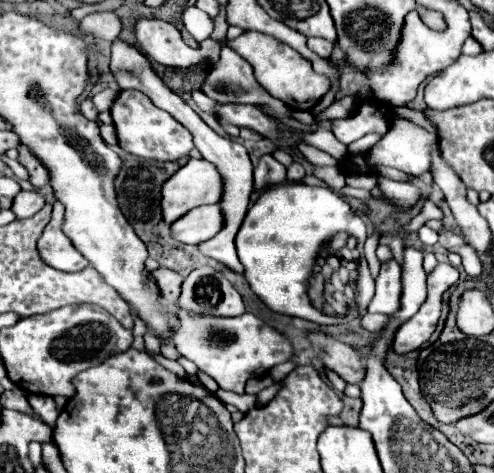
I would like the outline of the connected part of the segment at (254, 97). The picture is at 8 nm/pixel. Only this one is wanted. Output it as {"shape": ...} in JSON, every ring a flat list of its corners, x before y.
{"shape":[[222,38,220,42,220,46,222,46,222,50,220,50,220,58,218,58,218,62,212,66,212,70,210,70,210,74,208,74,208,80,206,80,206,84,202,86,202,92,206,94,206,96,210,96,210,98,214,98,218,104,230,104,230,102,234,102,234,104,258,104,258,106,268,106,268,108,272,108,272,112,276,112,276,114,282,114,282,116,286,116,286,118,292,118,290,116,290,110,288,110,288,106,282,102,282,100,276,100,274,96,270,96,262,86,258,86,258,82,256,82,256,78,252,76,252,66,248,64,248,62,244,62,232,48,228,48,226,44,224,44,224,40,226,38]]}

